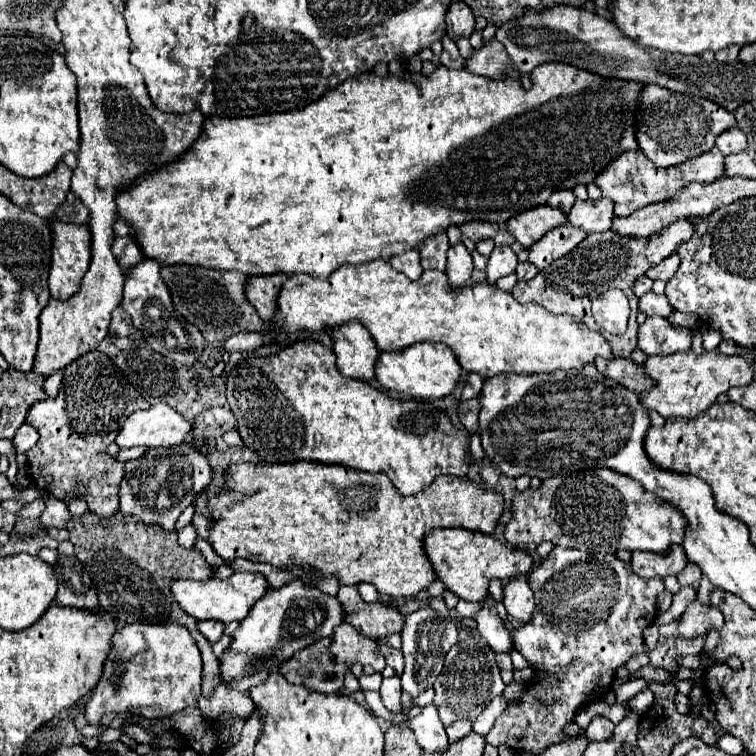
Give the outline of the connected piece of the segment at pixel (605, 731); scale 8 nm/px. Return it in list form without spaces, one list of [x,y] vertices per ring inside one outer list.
[[[604,716],[592,718],[590,726],[586,728],[588,740],[608,740],[608,736],[612,736],[612,732],[614,732],[614,724]]]

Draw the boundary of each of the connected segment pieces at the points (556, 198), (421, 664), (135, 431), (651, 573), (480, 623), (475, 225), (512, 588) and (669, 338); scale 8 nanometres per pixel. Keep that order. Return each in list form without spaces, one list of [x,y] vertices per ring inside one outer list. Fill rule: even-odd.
[[[558,190],[558,192],[554,192],[554,194],[548,198],[546,204],[550,204],[550,206],[562,210],[562,212],[568,216],[568,212],[570,212],[574,200],[576,200],[576,196],[574,196],[572,190]]]
[[[418,608],[404,618],[404,628],[400,636],[402,636],[402,654],[404,654],[404,674],[400,676],[402,690],[406,690],[410,696],[418,696],[422,690],[432,686],[432,680],[438,676],[438,670],[442,670],[446,652],[458,640],[458,630],[452,618],[440,616],[434,608]]]
[[[156,404],[148,410],[132,412],[122,424],[114,442],[120,448],[170,448],[182,444],[190,430],[192,426],[182,414],[178,414],[168,404]]]
[[[674,546],[670,554],[652,554],[652,552],[632,552],[630,566],[642,578],[666,578],[676,576],[688,564],[686,552],[682,546]]]
[[[490,594],[484,598],[482,608],[474,614],[474,620],[476,620],[480,636],[486,638],[486,642],[490,644],[490,648],[494,652],[512,652],[514,650],[512,634],[500,620],[500,616],[496,612],[496,602]]]
[[[472,220],[472,224],[460,224],[460,230],[470,240],[478,242],[484,238],[494,238],[498,232],[498,226],[496,224],[484,224],[484,220]]]
[[[520,574],[518,578],[512,578],[504,586],[502,604],[504,604],[506,612],[512,618],[520,620],[520,622],[528,622],[532,618],[532,612],[534,612],[534,596],[532,596],[532,590],[528,586],[526,576]]]
[[[662,316],[646,318],[646,322],[638,328],[638,348],[648,356],[688,352],[690,342],[692,342],[690,330],[674,326]]]

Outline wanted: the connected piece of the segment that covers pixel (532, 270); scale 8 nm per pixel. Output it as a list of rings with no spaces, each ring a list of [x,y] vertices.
[[[520,262],[518,268],[516,268],[518,280],[530,280],[530,278],[534,278],[536,274],[538,274],[538,268],[536,268],[534,264],[530,264],[530,262]]]

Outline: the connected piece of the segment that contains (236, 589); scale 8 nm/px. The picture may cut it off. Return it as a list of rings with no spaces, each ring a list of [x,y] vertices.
[[[234,572],[226,580],[210,578],[206,582],[196,582],[196,580],[176,580],[172,584],[172,594],[180,608],[188,612],[188,616],[196,620],[218,620],[218,622],[242,622],[252,608],[256,600],[260,600],[266,594],[266,580],[260,574],[252,572]]]

